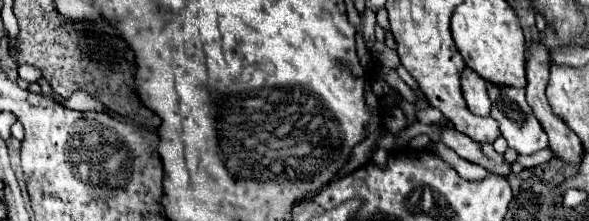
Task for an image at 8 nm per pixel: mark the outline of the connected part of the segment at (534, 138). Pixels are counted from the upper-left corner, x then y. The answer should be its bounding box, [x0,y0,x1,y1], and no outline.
[488,83,548,155]

